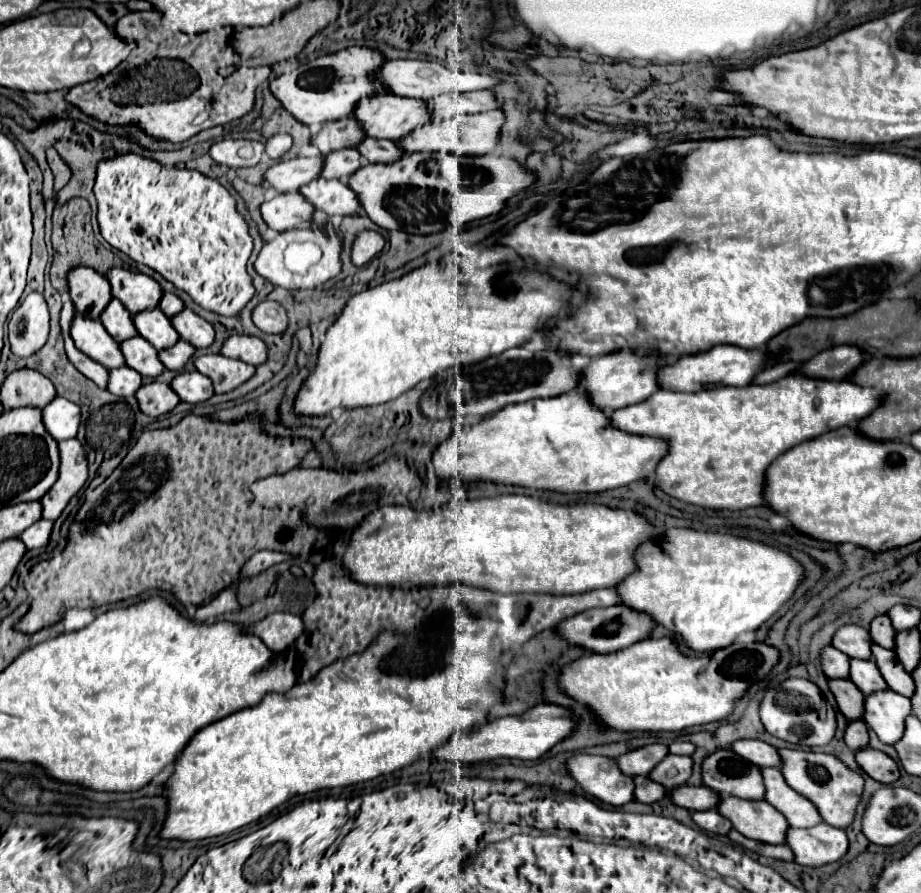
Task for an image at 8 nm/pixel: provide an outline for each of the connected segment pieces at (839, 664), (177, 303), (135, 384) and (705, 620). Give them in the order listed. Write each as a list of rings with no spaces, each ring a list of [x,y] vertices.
[[[828,645],[820,651],[820,665],[822,665],[822,673],[828,679],[848,677],[848,655],[834,649],[832,645]]]
[[[164,293],[164,295],[160,297],[158,309],[162,309],[162,313],[164,313],[166,317],[172,317],[172,315],[176,315],[180,309],[184,309],[184,303],[182,303],[180,297],[176,297],[176,295],[172,295],[172,293]]]
[[[118,367],[108,371],[108,391],[112,391],[112,395],[120,395],[120,397],[132,397],[136,393],[136,389],[142,385],[142,377],[132,371],[130,367]]]
[[[666,529],[652,541],[640,543],[634,553],[634,561],[634,573],[624,577],[614,587],[620,597],[620,605],[652,615],[656,625],[666,627],[678,641],[698,653],[712,653],[728,647],[740,633],[756,631],[794,595],[804,575],[802,567],[790,555],[774,547],[734,535],[694,529]]]

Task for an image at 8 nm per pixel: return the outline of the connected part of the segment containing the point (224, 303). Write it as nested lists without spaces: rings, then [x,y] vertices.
[[[124,155],[98,165],[94,195],[98,199],[96,219],[104,241],[126,253],[132,261],[144,263],[160,273],[176,289],[186,291],[200,307],[232,317],[254,297],[256,291],[246,273],[252,237],[248,235],[246,221],[236,211],[234,197],[216,179],[208,179],[200,171],[164,167],[156,161],[140,159],[138,155]]]

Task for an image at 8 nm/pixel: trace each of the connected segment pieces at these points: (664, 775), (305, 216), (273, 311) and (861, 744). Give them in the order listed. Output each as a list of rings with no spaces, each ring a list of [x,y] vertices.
[[[668,755],[666,759],[662,759],[652,773],[648,775],[652,781],[664,785],[666,791],[684,785],[690,775],[692,775],[692,759],[690,757],[682,757],[682,755]]]
[[[280,193],[274,199],[262,203],[262,219],[272,231],[304,229],[312,223],[314,207],[298,193]]]
[[[276,301],[258,303],[252,311],[252,321],[260,331],[264,331],[268,335],[282,333],[288,327],[288,315],[286,315],[284,307]]]
[[[862,719],[848,723],[848,727],[844,731],[844,743],[854,751],[868,747],[868,727],[864,725]]]

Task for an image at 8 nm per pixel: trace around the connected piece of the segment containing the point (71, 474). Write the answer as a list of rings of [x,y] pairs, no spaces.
[[[66,439],[58,443],[60,451],[60,471],[56,483],[40,499],[42,517],[56,521],[68,501],[82,489],[88,479],[88,461],[84,459],[84,447],[78,439]]]

